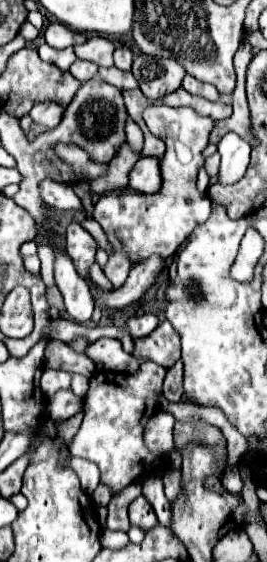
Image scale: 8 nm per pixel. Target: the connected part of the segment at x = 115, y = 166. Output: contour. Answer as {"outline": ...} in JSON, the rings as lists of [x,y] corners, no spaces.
{"outline":[[[123,143],[123,147],[117,151],[117,155],[109,161],[107,173],[103,177],[97,177],[91,183],[93,193],[107,195],[107,193],[113,193],[113,191],[127,189],[127,185],[129,185],[129,171],[133,169],[137,159],[139,159],[139,155],[135,155],[131,151],[129,143]]]}

